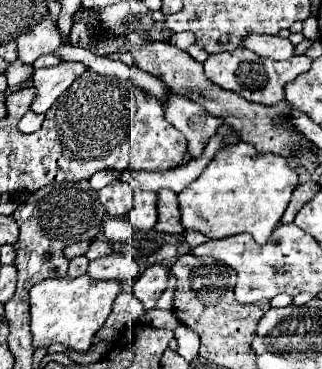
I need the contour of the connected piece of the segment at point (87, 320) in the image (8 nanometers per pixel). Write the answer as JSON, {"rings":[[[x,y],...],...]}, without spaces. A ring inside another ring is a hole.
{"rings":[[[86,274],[74,280],[58,278],[44,280],[30,290],[30,332],[32,348],[48,348],[50,344],[62,344],[76,352],[86,352],[94,334],[102,328],[112,312],[114,298],[122,292],[122,284],[116,280],[92,280]]]}

